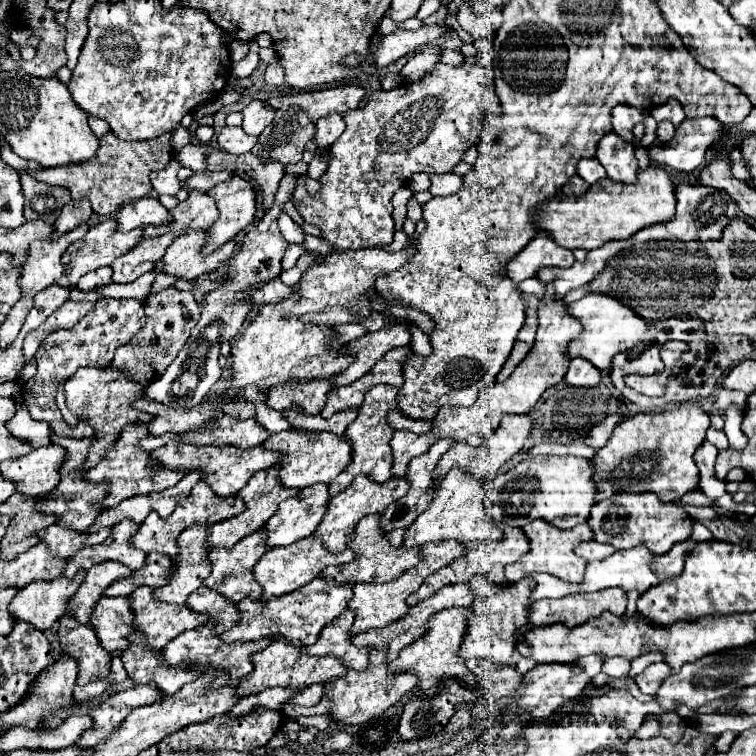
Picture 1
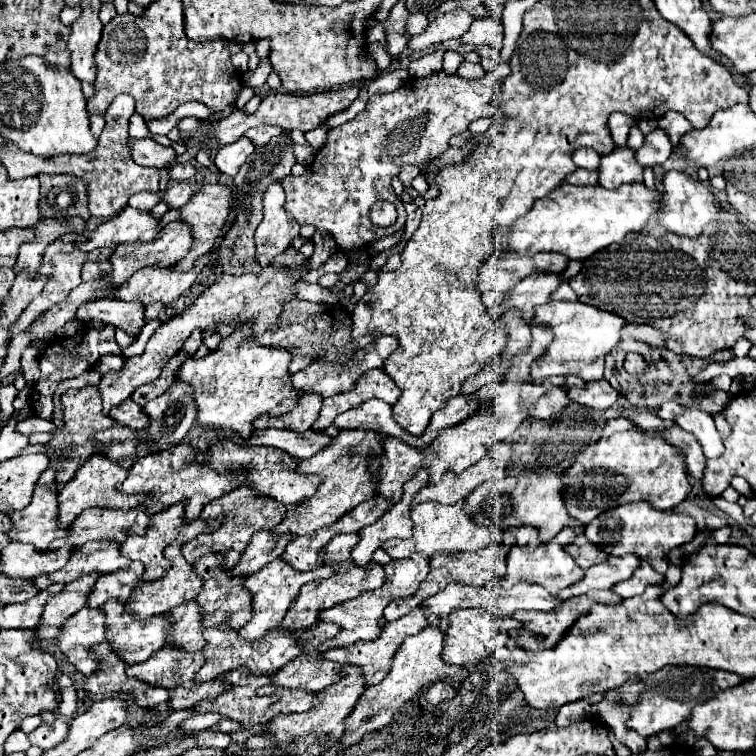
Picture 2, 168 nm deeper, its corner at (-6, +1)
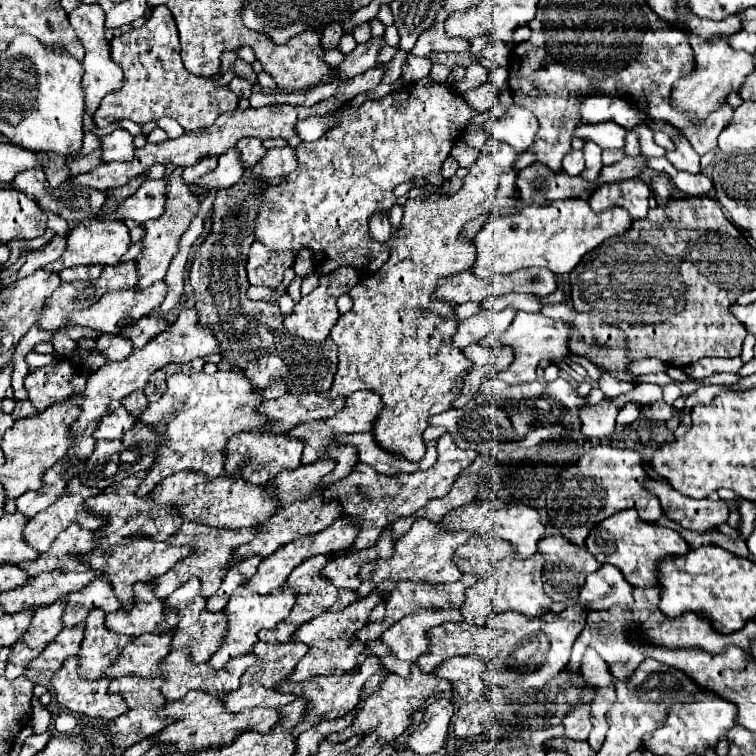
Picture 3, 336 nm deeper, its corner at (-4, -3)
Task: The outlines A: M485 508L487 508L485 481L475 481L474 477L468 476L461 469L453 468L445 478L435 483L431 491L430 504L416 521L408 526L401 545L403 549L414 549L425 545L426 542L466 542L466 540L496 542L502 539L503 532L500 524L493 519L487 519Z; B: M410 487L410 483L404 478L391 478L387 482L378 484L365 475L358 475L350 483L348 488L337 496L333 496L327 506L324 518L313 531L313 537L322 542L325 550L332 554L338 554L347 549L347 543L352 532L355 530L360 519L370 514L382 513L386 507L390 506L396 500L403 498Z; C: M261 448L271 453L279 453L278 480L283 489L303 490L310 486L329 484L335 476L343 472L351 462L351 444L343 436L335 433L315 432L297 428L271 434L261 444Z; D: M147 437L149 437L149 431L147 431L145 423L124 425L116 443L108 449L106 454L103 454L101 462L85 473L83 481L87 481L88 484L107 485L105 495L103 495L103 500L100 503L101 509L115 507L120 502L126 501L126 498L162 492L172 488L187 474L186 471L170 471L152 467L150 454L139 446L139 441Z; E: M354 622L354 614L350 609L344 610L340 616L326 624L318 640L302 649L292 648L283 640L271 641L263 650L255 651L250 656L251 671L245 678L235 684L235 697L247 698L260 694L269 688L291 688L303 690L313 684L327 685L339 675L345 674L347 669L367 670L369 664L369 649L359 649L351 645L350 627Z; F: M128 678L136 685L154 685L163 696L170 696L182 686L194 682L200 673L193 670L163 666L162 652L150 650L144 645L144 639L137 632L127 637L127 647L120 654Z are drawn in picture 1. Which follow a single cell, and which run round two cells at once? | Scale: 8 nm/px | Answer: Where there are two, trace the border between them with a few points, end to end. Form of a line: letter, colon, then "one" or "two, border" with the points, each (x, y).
A: one
B: one
C: one
D: one
E: two, border (302, 649), (301, 651), (309, 656), (333, 656), (346, 669)
F: one

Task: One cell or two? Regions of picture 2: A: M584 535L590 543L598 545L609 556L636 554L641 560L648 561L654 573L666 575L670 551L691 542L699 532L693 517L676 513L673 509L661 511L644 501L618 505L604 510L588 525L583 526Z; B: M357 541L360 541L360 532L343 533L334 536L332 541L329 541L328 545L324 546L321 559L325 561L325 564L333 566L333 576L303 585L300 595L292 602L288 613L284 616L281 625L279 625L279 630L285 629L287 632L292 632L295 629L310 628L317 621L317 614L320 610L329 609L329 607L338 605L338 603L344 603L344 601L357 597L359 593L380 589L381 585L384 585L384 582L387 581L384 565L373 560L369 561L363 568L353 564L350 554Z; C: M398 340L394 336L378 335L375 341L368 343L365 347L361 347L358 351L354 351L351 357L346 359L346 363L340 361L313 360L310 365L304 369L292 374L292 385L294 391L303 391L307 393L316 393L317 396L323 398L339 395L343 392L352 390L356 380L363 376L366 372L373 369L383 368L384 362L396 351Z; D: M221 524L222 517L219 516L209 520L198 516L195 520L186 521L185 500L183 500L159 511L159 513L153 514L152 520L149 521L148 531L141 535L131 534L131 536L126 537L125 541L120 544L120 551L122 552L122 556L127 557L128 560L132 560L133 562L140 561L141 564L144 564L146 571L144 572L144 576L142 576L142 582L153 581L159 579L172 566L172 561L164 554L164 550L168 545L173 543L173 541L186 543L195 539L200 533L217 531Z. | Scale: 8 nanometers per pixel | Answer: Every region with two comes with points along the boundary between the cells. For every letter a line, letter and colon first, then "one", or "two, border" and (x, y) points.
A: one
B: one
C: one
D: one

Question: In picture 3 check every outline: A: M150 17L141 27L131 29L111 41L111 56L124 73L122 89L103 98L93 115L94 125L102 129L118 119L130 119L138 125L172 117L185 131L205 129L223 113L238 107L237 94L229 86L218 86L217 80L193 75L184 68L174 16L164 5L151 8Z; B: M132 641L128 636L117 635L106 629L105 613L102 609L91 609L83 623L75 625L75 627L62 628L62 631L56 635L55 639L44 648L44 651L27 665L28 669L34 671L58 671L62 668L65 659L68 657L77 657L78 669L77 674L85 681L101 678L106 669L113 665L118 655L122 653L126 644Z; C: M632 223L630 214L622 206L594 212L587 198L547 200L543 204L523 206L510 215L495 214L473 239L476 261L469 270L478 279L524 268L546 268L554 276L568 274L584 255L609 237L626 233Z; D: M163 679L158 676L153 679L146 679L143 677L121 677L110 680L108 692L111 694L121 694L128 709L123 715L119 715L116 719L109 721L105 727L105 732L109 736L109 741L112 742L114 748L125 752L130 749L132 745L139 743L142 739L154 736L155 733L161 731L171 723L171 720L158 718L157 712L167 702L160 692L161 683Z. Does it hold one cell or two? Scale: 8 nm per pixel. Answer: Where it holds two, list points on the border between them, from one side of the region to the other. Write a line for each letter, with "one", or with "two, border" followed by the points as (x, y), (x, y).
A: one
B: two, border (83, 623), (83, 634), (76, 655)
C: one
D: one

